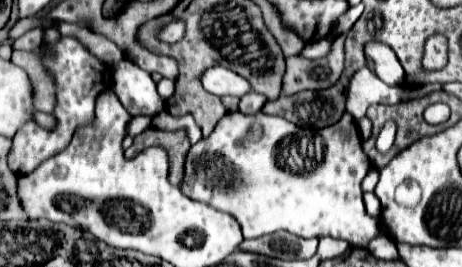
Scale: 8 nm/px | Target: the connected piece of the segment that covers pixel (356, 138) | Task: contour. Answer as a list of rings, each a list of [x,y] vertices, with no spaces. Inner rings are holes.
[[[240,112],[226,114],[208,138],[202,138],[190,148],[180,190],[192,200],[232,214],[240,222],[246,240],[286,230],[302,238],[342,238],[352,246],[366,248],[372,238],[382,234],[382,224],[378,218],[366,214],[362,202],[360,184],[372,164],[362,152],[362,138],[358,134],[356,120],[346,112],[338,124],[322,130],[322,142],[326,142],[326,150],[322,150],[322,162],[318,162],[318,166],[314,166],[310,174],[290,174],[290,170],[282,170],[282,166],[278,166],[278,146],[282,146],[282,138],[289,138],[290,134],[294,134],[294,126],[296,125],[285,118],[268,116],[264,112],[252,116]]]

